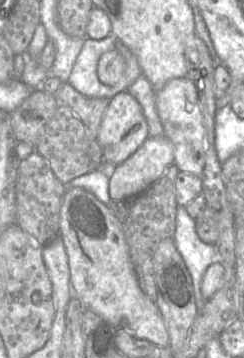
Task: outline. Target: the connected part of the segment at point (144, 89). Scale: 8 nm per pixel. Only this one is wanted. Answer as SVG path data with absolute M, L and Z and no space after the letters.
M142 74L127 91L140 103L146 117L150 137L161 137L163 126L156 109L155 89Z

